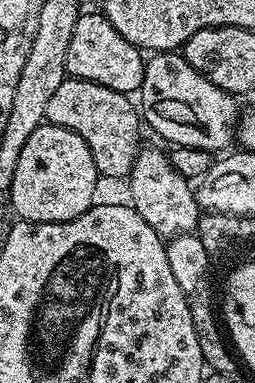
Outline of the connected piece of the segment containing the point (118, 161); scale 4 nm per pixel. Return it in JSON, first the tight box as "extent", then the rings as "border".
{"extent":[45,77,143,180],"border":[[[67,77],[63,81],[63,85],[59,85],[59,89],[55,89],[55,94],[51,96],[51,101],[47,105],[45,122],[53,123],[63,129],[71,129],[71,133],[79,133],[79,137],[83,137],[83,141],[87,141],[87,145],[95,157],[98,176],[105,178],[106,175],[109,179],[124,180],[132,172],[139,146],[143,141],[141,140],[143,119],[134,100],[132,103],[129,99],[132,98],[126,92],[107,89],[107,85],[99,85],[95,81],[87,81],[86,79]]]}

